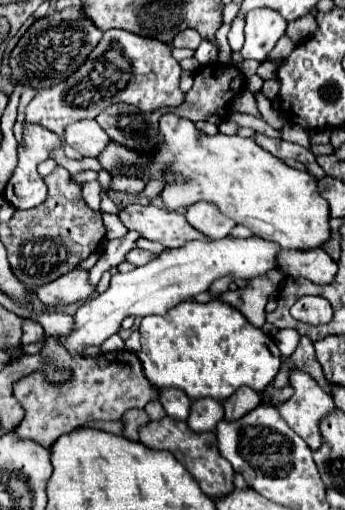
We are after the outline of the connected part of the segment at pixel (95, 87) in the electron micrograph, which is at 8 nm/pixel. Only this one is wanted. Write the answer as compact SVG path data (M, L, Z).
M107 30L87 56L85 64L67 80L37 90L35 98L27 106L27 122L39 124L63 140L67 124L83 118L97 118L111 104L127 102L137 106L141 112L177 108L185 100L185 94L179 90L179 74L181 66L171 56L171 48L167 44L157 44L157 40L147 40L127 30Z

